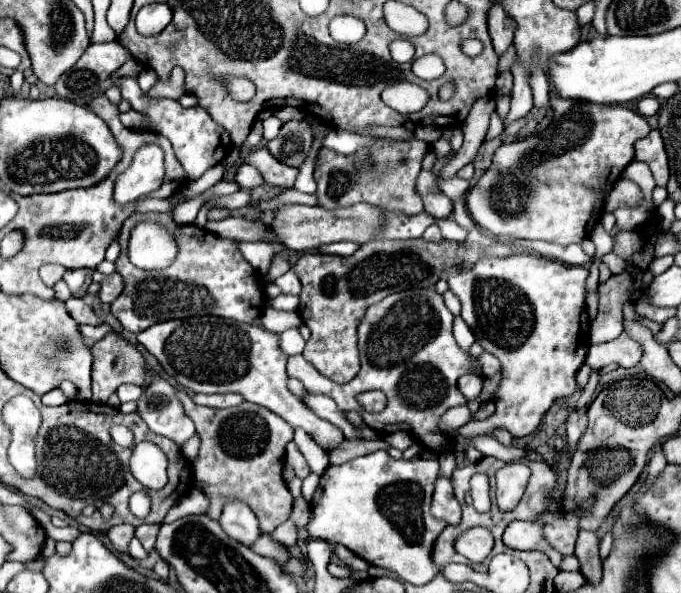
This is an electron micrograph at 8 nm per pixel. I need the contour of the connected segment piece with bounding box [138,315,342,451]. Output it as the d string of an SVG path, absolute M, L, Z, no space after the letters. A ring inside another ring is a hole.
M212 315L184 321L164 321L138 335L138 343L152 353L164 371L182 387L194 393L238 393L246 401L262 405L284 417L292 427L302 427L322 449L332 449L342 441L340 429L318 417L286 387L286 353L280 349L278 335L264 327L228 321Z

